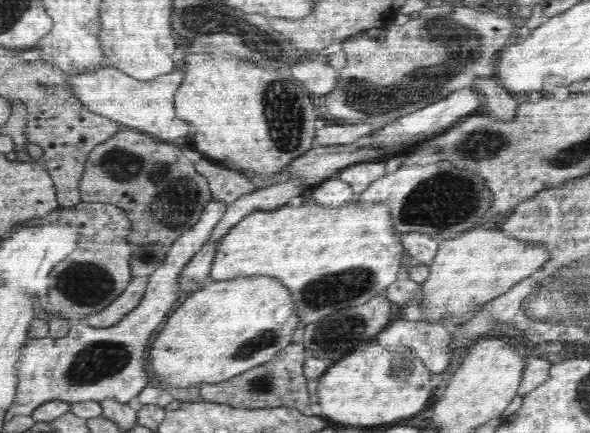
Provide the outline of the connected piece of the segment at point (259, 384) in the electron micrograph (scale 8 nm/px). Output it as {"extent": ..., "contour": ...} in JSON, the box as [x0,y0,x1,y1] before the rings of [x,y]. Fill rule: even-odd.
{"extent":[200,342,314,416],"contour":[[[292,342],[281,349],[274,359],[236,375],[236,377],[215,384],[200,383],[201,399],[247,410],[291,407],[301,411],[304,415],[314,416],[310,410],[307,377],[303,374],[305,351],[306,347],[303,343]]]}

